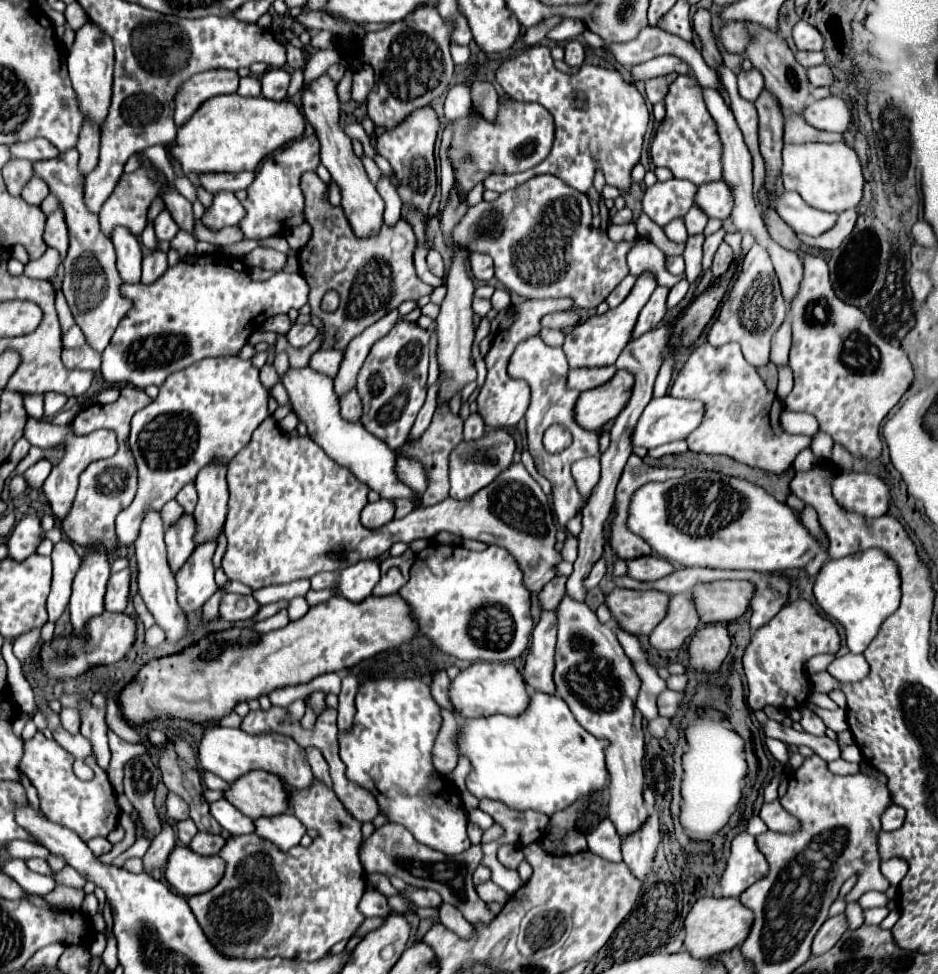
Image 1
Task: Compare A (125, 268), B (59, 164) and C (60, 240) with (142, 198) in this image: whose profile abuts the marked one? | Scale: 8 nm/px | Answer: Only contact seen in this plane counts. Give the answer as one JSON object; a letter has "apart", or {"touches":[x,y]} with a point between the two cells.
{"A":{"touches":[126,228]},"B":{"touches":[101,228]},"C":"apart"}

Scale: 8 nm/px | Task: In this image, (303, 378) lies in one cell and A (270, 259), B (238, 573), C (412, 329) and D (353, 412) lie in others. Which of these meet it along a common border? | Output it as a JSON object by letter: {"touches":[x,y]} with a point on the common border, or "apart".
{"A":"apart","B":{"touches":[339,463]},"C":{"touches":[378,438]},"D":{"touches":[343,417]}}

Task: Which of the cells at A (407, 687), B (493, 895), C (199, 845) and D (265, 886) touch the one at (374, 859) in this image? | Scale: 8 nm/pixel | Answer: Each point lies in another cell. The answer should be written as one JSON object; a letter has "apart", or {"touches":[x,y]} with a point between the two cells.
{"A":{"touches":[424,843]},"B":{"touches":[478,895]},"C":"apart","D":{"touches":[360,859]}}

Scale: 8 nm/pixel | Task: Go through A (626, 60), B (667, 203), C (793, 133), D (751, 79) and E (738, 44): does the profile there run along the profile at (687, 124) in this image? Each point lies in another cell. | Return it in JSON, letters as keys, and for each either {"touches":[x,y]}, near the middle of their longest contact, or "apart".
{"A":{"touches":[697,80]},"B":{"touches":[686,179]},"C":"apart","D":"apart","E":"apart"}

